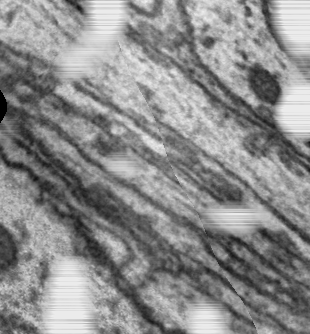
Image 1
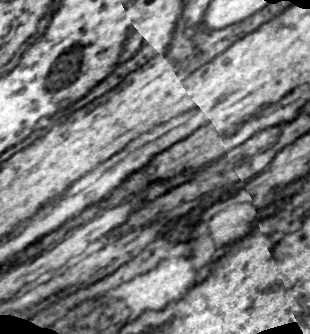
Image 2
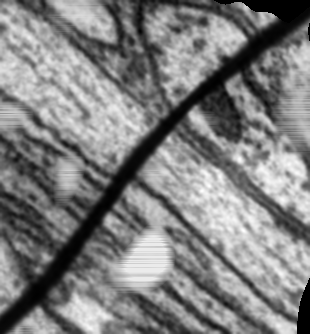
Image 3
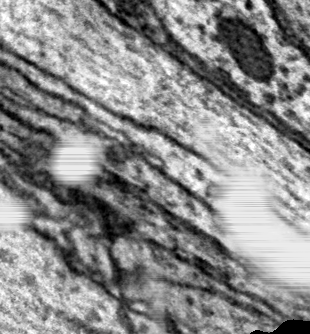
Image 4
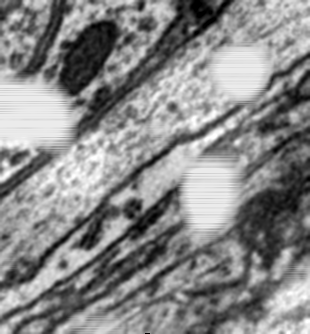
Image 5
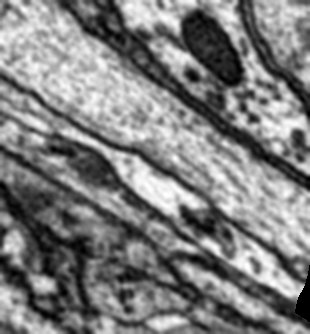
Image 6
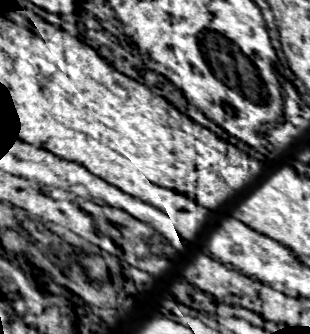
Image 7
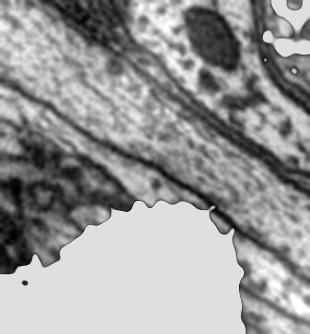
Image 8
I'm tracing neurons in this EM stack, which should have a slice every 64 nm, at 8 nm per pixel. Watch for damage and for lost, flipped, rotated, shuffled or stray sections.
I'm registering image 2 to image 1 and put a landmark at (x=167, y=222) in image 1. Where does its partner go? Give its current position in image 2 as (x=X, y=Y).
(x=163, y=194)

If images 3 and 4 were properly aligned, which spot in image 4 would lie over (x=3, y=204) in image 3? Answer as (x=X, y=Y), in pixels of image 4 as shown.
(x=22, y=153)

